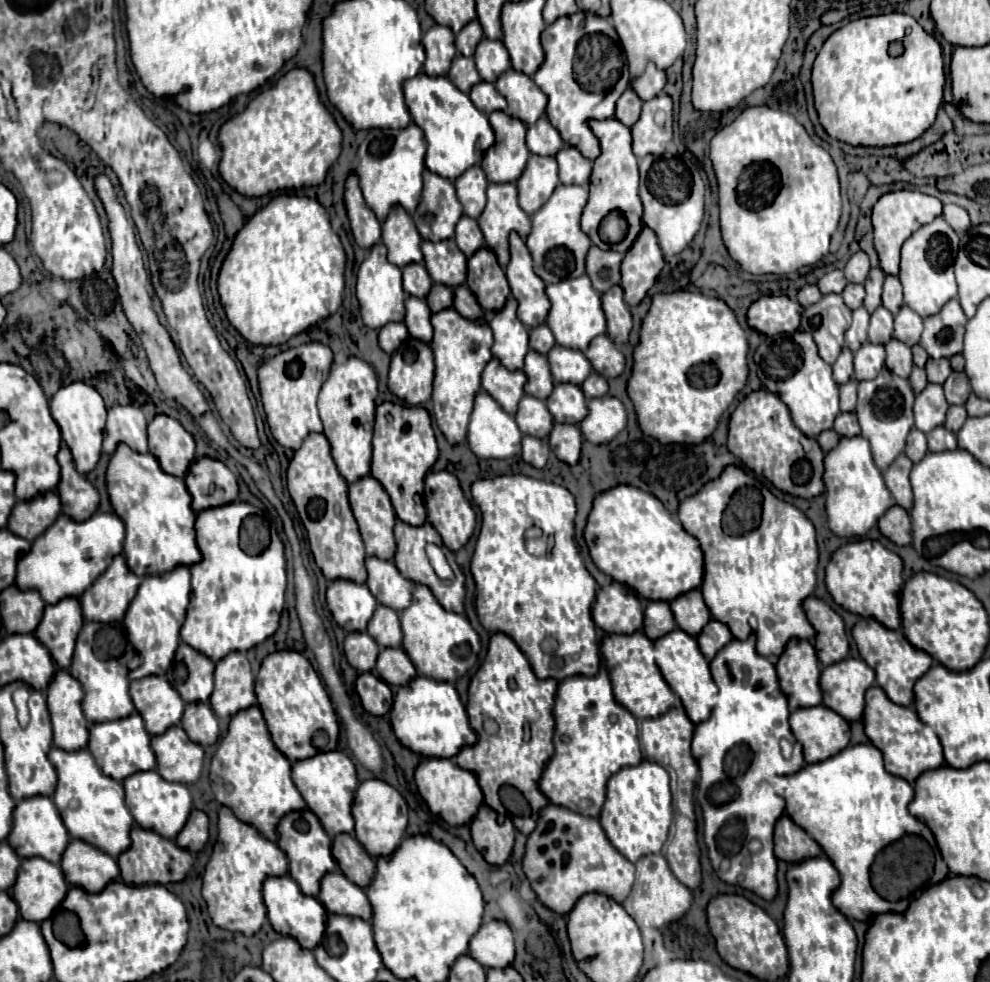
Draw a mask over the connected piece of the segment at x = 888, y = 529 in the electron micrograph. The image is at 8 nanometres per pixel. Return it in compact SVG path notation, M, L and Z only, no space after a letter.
M898 505L888 509L888 513L884 513L884 517L880 517L878 527L880 527L882 535L886 535L896 545L912 543L912 519L910 519L908 511L904 511Z

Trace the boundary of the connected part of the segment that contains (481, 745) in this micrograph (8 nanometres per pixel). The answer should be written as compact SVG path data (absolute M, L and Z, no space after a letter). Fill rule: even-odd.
M494 633L488 645L486 659L478 673L472 677L468 687L468 717L472 729L476 729L476 743L464 747L456 755L456 763L462 769L474 771L482 793L484 803L498 813L506 815L506 809L500 801L500 787L512 785L524 793L524 797L532 805L532 815L528 819L524 817L512 817L514 827L530 835L536 829L536 823L540 819L540 811L548 805L546 795L540 791L538 783L542 777L542 771L550 757L554 755L554 697L558 691L558 681L548 679L542 681L534 675L526 655L518 649L518 645L504 633ZM486 721L496 721L498 731L488 733L484 729Z

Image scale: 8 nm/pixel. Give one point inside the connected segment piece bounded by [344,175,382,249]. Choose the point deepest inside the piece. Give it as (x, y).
(365, 227)

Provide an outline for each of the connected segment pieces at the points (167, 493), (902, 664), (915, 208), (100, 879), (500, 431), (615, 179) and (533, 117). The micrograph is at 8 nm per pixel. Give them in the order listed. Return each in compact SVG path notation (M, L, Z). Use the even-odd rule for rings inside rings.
M118 445L106 471L106 485L114 513L124 521L124 557L131 571L138 577L160 575L176 569L178 565L200 563L200 551L196 547L194 519L190 507L190 493L184 479L172 477L162 471L154 455L142 455L128 445Z
M872 617L860 619L852 629L852 637L858 645L860 657L876 671L876 683L888 693L888 697L898 705L912 705L914 703L914 683L930 669L932 657L912 647L900 629L896 631L886 629L882 623L878 623Z
M894 191L886 193L878 199L872 211L872 225L874 225L874 245L880 257L880 267L888 275L898 275L900 269L900 247L902 243L918 231L922 225L932 223L936 217L942 215L942 203L936 197L918 193L918 191Z
M78 839L68 843L60 867L70 885L82 887L88 893L100 893L108 883L120 877L116 859Z
M486 391L476 395L468 425L468 445L482 459L508 459L520 453L522 431Z
M610 117L604 121L590 121L590 129L598 137L602 153L594 161L594 169L592 169L592 177L590 177L590 199L582 213L582 229L596 243L598 225L600 225L602 217L612 209L618 209L628 219L628 225L630 225L628 237L636 237L642 229L642 201L638 195L640 175L638 175L638 161L632 153L632 133L616 117Z
M508 69L508 73L502 73L498 77L496 89L508 101L506 113L510 117L524 121L526 125L534 125L546 109L546 101L548 101L546 95L524 73L516 73L514 69Z

